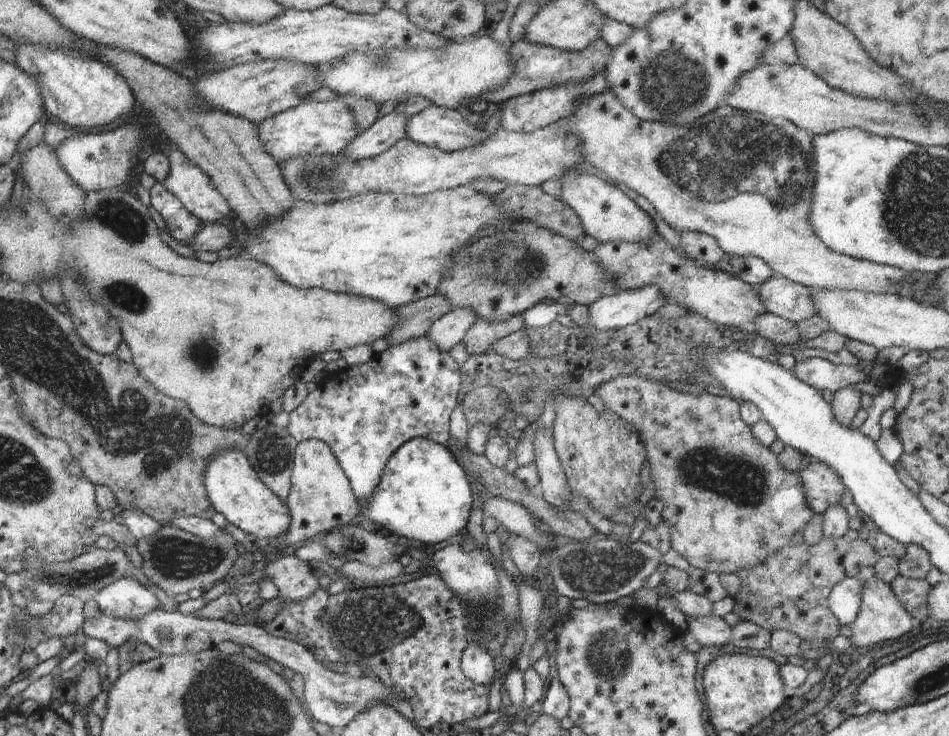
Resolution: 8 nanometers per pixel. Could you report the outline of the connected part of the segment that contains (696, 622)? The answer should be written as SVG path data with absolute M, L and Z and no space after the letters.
M686 617L688 630L702 646L724 647L732 638L732 627L722 617Z

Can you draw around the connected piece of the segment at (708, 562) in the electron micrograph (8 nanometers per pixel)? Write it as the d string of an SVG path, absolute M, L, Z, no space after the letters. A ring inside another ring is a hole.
M619 376L607 383L602 383L595 390L595 394L600 396L608 411L617 414L629 424L630 428L635 429L635 432L639 433L639 438L645 448L645 458L648 461L648 466L650 466L651 480L654 480L654 497L662 502L661 520L668 525L671 548L678 552L684 560L687 560L690 567L716 574L736 574L747 567L753 568L753 566L764 562L774 553L788 545L792 536L799 532L802 533L808 521L816 514L808 506L803 484L797 473L798 471L792 472L785 469L780 464L779 458L772 453L770 448L763 445L755 437L751 426L748 426L742 420L739 402L732 398L732 396L727 396L724 392L709 391L707 388L703 393L685 392L673 389L662 381L631 376Z

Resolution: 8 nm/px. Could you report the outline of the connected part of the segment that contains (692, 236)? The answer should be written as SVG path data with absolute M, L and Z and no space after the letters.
M701 232L680 233L682 248L697 262L708 262L716 266L722 258L724 251L719 247L718 241L710 235Z

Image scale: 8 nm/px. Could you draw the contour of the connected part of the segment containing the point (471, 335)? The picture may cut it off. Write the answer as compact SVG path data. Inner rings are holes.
M522 314L514 315L503 321L488 322L478 319L466 332L463 338L466 350L470 355L483 355L488 352L494 341L522 330Z

